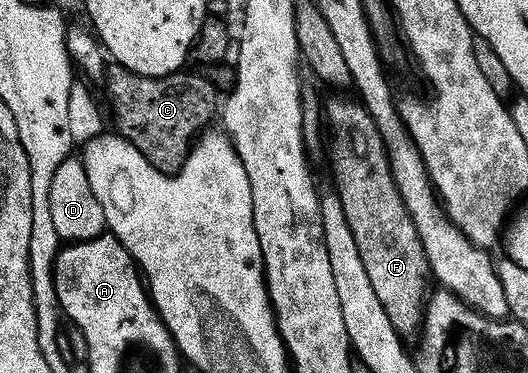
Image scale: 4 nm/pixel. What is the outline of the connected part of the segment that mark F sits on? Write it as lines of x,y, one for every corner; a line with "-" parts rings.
333,94
333,97
329,101
326,99
323,104
323,124
327,132
329,128
329,164
333,167
334,184
332,187
343,202
343,214
347,214
347,226
351,226
355,247
359,249
359,259
367,270
367,279
370,280
375,295
379,302
383,302
383,310
387,310
387,318
391,318
391,326
395,326
395,330
402,334
416,333
420,329
427,303
425,279
428,281
431,276
429,260
389,172
385,143
371,114
360,99
345,95
349,94

